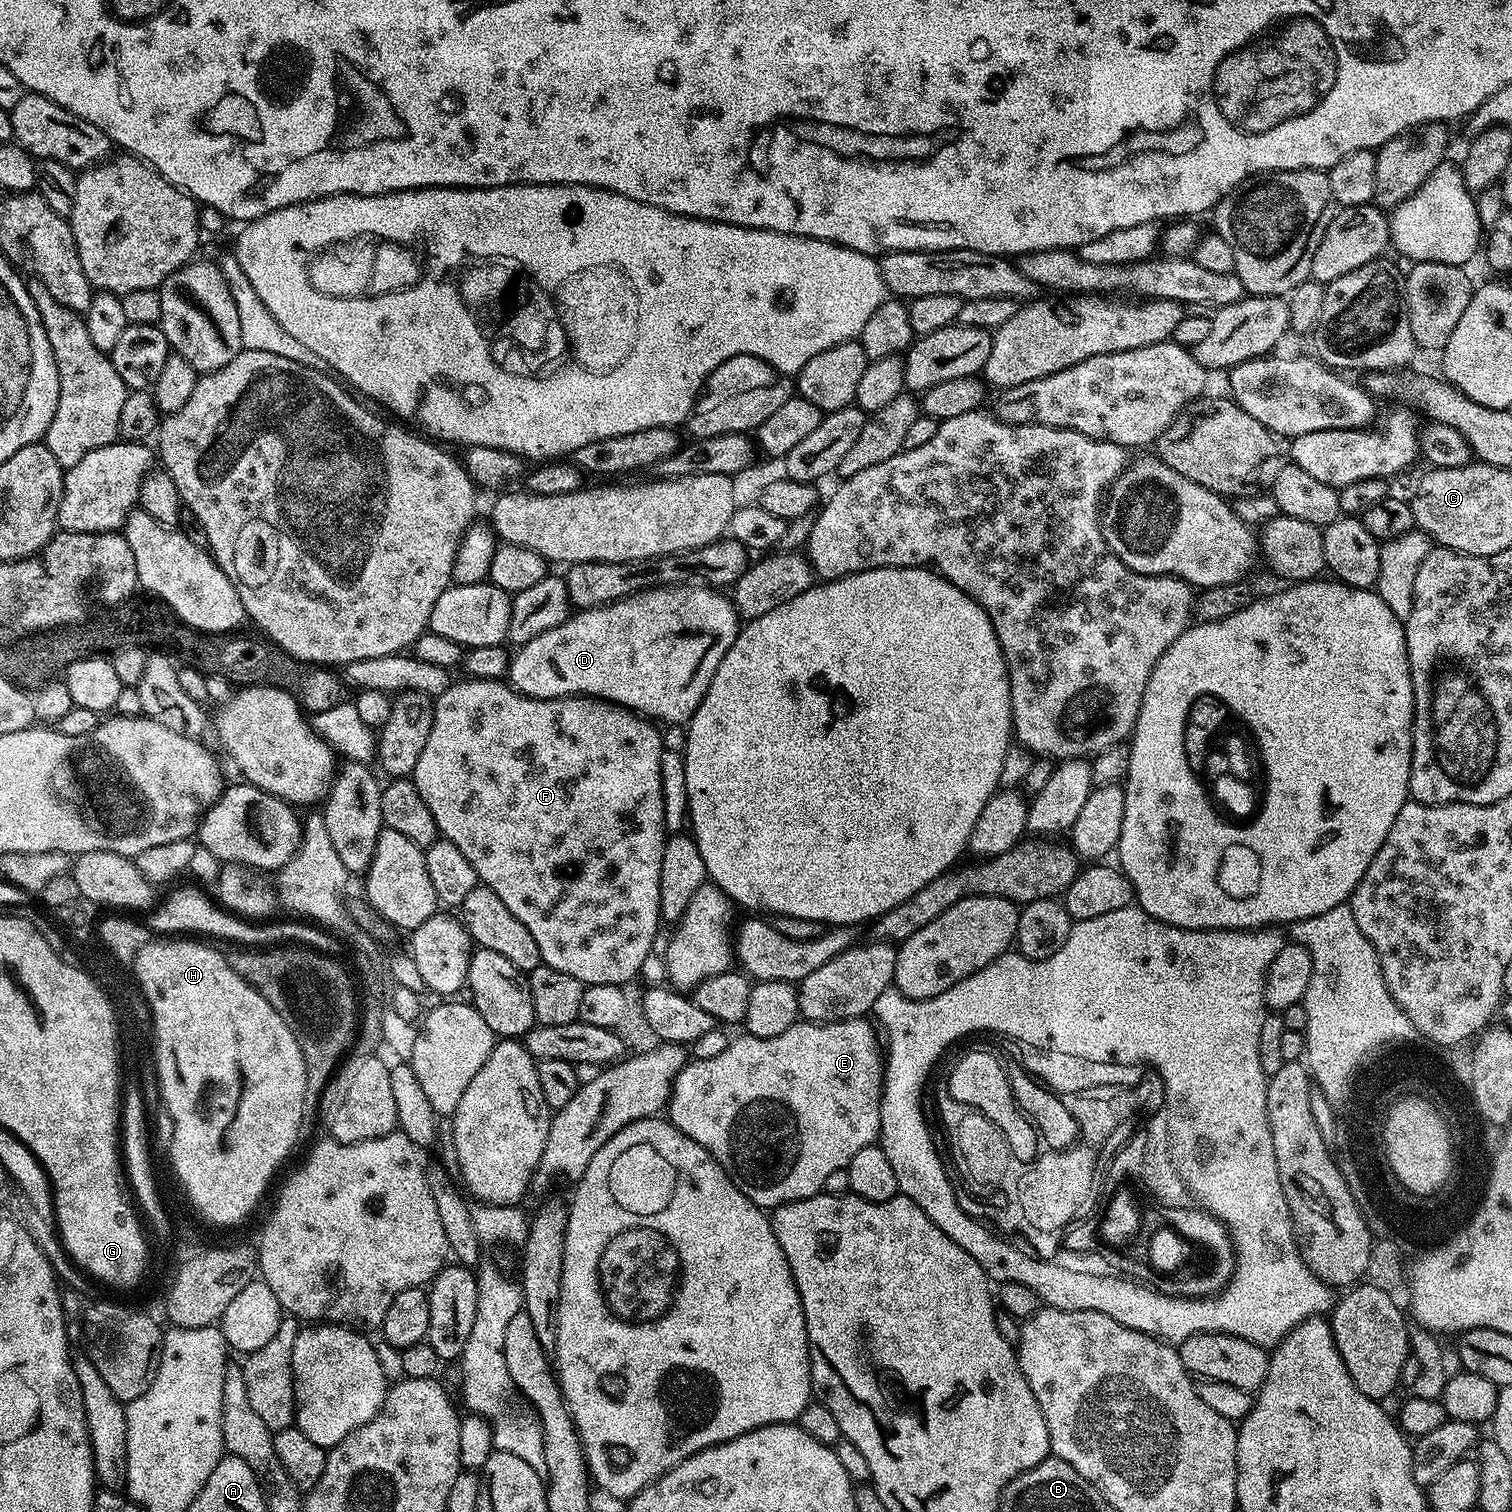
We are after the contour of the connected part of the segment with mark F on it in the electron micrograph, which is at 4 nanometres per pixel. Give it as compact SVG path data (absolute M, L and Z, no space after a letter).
M457 679L442 695L435 697L434 722L430 730L430 738L426 738L426 746L422 746L422 754L418 754L418 766L414 766L410 777L418 786L418 794L422 794L422 802L426 802L426 806L430 806L430 814L434 814L434 822L438 826L440 836L445 840L454 842L454 846L458 846L458 850L462 850L462 854L466 854L466 858L470 861L470 866L474 866L477 881L486 885L490 890L494 890L494 894L498 894L498 898L502 898L502 902L506 905L506 910L510 910L510 914L514 914L514 918L518 918L518 922L522 922L522 926L526 926L526 930L530 930L530 935L533 936L534 942L538 942L538 954L541 961L546 966L550 966L554 970L562 970L562 974L570 974L570 978L578 978L578 982L585 986L589 984L627 985L627 980L634 979L639 974L640 967L647 962L648 955L652 952L652 943L656 940L656 931L662 926L659 910L659 879L661 877L666 831L664 825L662 774L659 772L659 766L662 763L662 754L666 749L666 743L660 737L659 730L656 729L659 727L651 719L633 712L630 708L621 708L618 704L605 702L599 698L589 698L587 696L530 698L526 694L522 694L517 688L513 688L511 684L503 679L463 679Z

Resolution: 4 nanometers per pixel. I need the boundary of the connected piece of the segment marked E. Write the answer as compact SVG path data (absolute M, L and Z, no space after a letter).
M868 1018L855 1020L830 1020L827 1022L798 1022L790 1026L790 1030L778 1034L774 1038L758 1038L740 1034L740 1037L729 1039L726 1050L714 1058L705 1060L689 1059L678 1074L672 1087L672 1097L668 1099L667 1119L672 1121L676 1131L694 1138L698 1146L702 1146L726 1170L726 1174L736 1183L737 1189L746 1194L759 1208L771 1210L779 1204L788 1204L792 1200L805 1200L824 1192L826 1177L834 1174L834 1170L847 1168L850 1158L858 1154L866 1146L877 1143L880 1139L880 1095L884 1093L884 1056L882 1040Z

